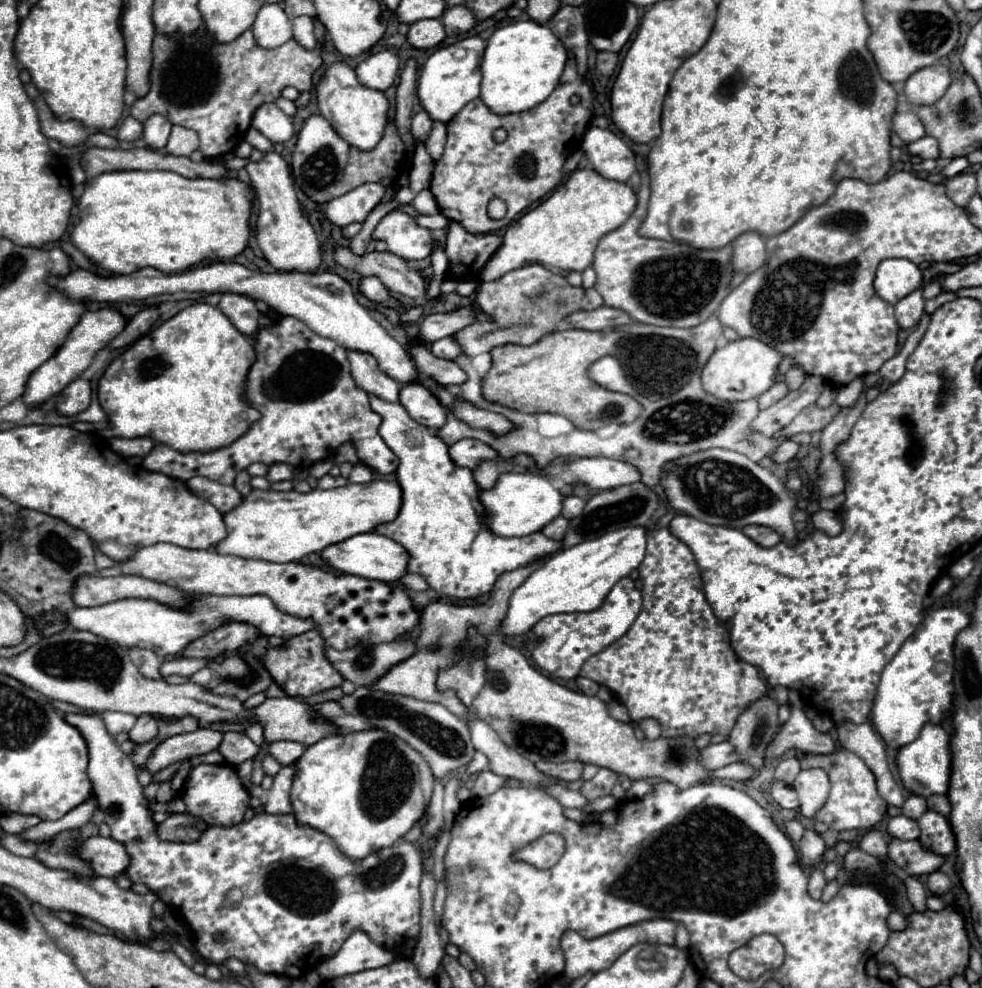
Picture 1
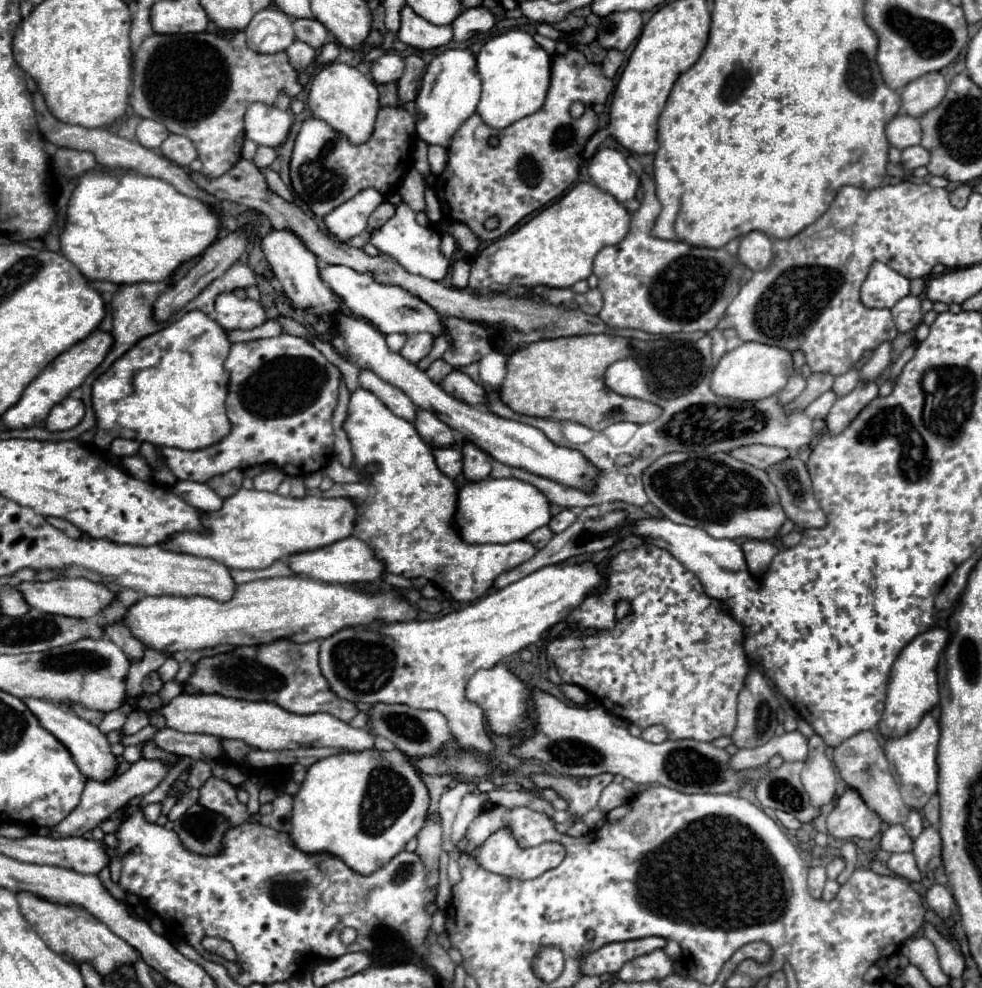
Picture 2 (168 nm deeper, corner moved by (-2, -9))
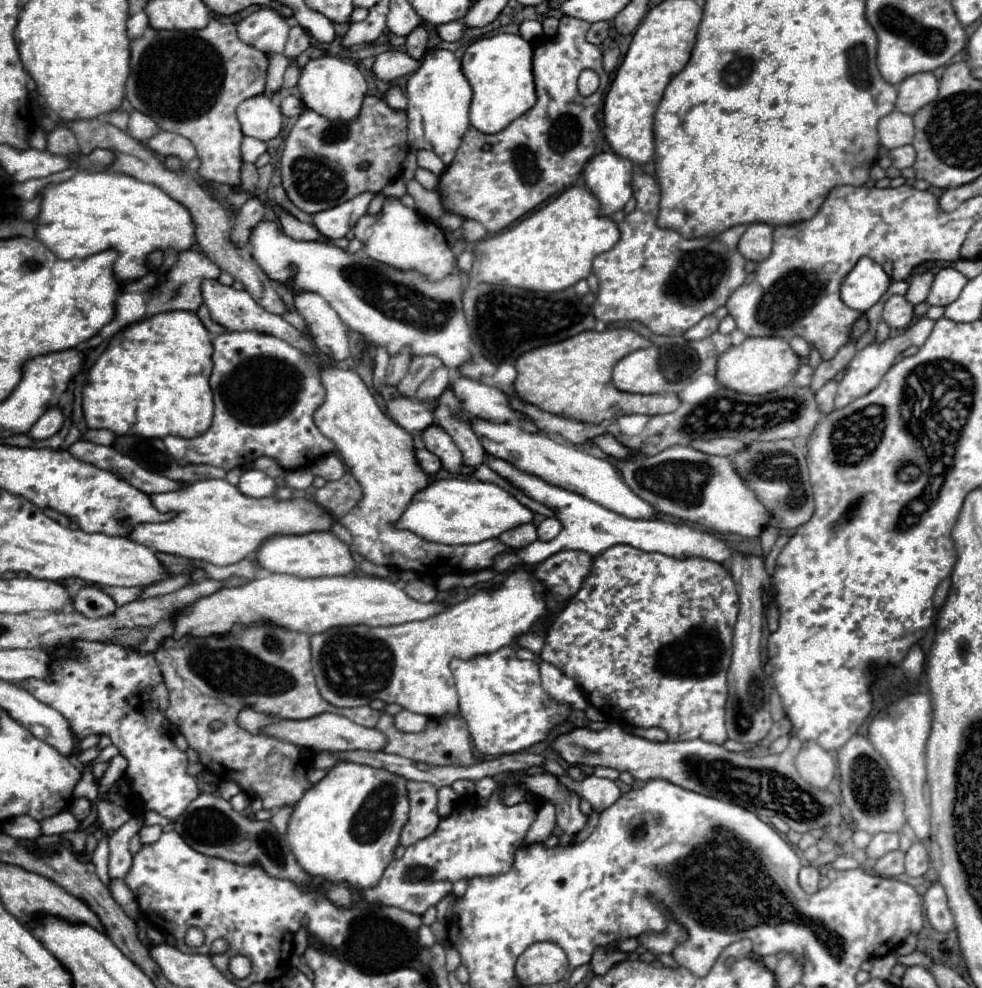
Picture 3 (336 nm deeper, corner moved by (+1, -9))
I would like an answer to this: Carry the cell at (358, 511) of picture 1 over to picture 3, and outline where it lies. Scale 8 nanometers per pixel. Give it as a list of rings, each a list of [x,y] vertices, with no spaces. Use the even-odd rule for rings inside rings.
[[[197,480],[173,492],[149,494],[151,504],[159,512],[177,512],[175,518],[157,524],[137,524],[129,532],[129,540],[143,544],[155,552],[167,552],[189,560],[203,560],[215,566],[235,564],[251,556],[263,538],[271,534],[307,534],[329,530],[331,516],[309,500],[275,500],[247,498],[227,480]]]

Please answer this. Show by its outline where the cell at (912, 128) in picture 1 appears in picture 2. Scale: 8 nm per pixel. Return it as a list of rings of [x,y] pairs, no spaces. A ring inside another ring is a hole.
[[[908,114],[894,116],[886,126],[886,138],[898,150],[920,144],[920,136],[922,136],[920,120],[914,116],[908,116]]]

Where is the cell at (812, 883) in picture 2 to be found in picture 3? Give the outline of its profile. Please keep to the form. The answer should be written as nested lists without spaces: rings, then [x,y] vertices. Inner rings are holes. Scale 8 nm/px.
[[[803,866],[801,872],[799,872],[799,886],[807,894],[817,892],[817,886],[819,886],[819,870],[815,866]]]

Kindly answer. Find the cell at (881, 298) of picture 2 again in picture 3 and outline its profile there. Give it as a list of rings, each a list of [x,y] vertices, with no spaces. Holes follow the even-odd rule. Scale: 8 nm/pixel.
[[[861,258],[855,268],[841,282],[841,300],[857,312],[867,312],[889,288],[889,278],[883,274],[881,264],[871,258]]]

